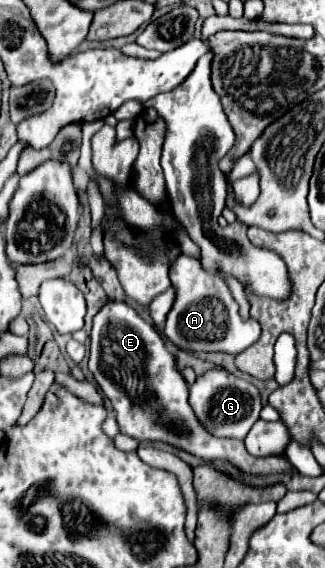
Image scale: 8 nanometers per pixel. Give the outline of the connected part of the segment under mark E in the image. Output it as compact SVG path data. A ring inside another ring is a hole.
M108 302L94 316L94 326L90 334L90 372L100 384L104 396L112 402L120 432L136 438L138 442L166 442L180 448L204 462L230 462L238 472L250 476L274 476L296 472L296 468L284 456L252 456L244 440L210 436L198 424L194 410L188 402L188 384L178 370L174 352L168 350L156 328L146 322L132 306L124 302ZM152 390L152 396L146 394Z

